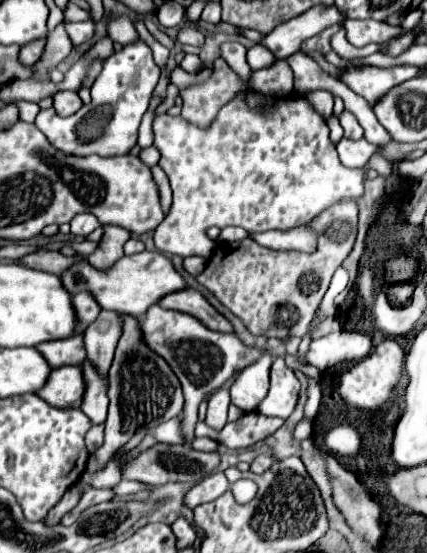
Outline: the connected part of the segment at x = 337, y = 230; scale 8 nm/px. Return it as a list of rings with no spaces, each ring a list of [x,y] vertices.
[[[353,200],[339,202],[317,214],[307,226],[317,234],[317,250],[313,254],[299,250],[271,250],[249,238],[219,242],[213,256],[209,256],[205,270],[197,276],[197,282],[213,292],[251,334],[273,338],[305,336],[335,270],[353,248],[357,236],[357,204]]]

